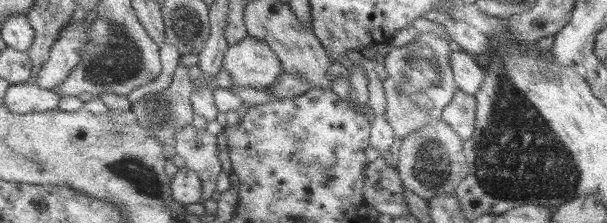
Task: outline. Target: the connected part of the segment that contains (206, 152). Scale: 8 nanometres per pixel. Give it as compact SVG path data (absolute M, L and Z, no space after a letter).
M193 123L177 133L176 142L178 153L185 160L187 167L191 167L191 171L199 173L199 177L203 180L203 200L201 201L201 205L203 205L205 201L212 199L215 192L218 192L217 184L223 174L223 163L219 157L219 137L217 134L209 133L207 129L199 129Z

